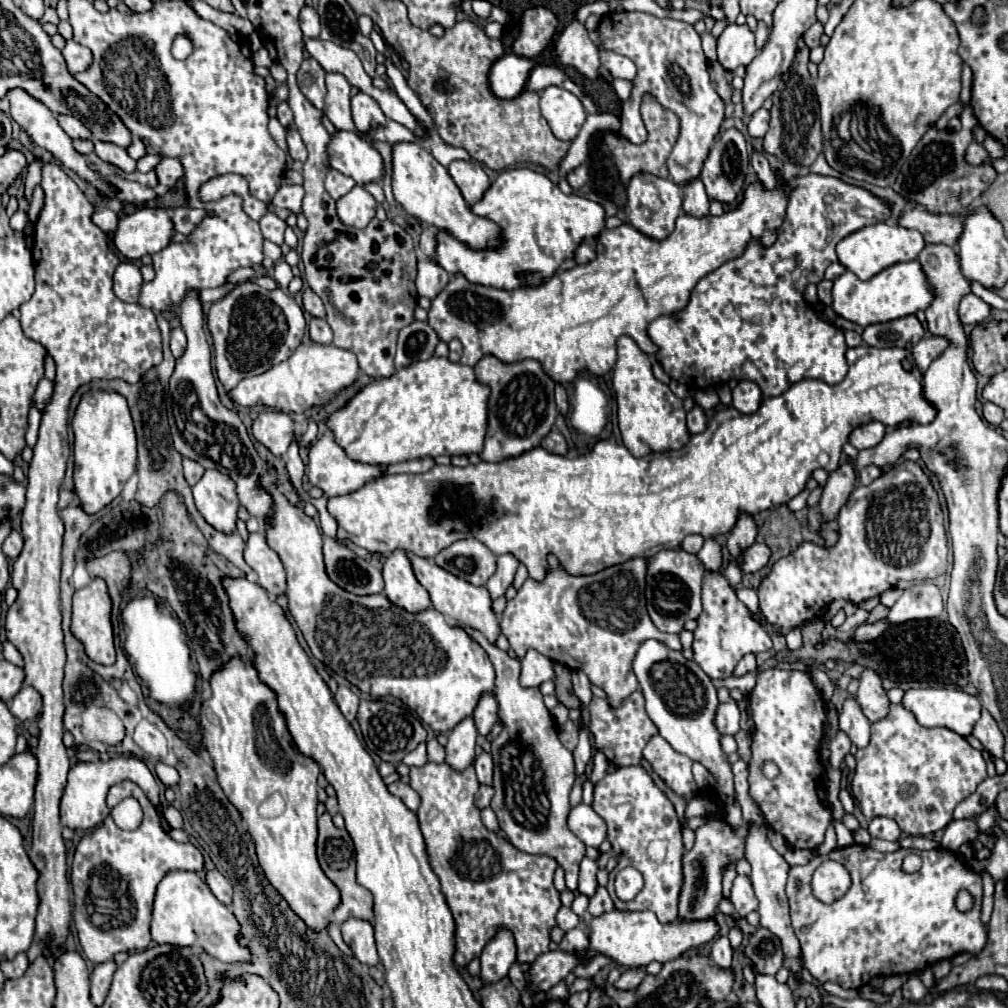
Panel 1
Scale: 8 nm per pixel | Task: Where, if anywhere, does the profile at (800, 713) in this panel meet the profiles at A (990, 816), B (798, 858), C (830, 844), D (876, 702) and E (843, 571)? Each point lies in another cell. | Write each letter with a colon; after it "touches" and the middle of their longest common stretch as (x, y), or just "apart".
A: apart
B: touches (802, 848)
C: touches (824, 835)
D: apart
E: apart

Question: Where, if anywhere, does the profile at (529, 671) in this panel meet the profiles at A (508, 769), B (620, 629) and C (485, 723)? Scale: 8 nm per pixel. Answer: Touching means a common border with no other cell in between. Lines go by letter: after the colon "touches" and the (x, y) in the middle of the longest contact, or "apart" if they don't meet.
A: touches (519, 677)
B: touches (540, 653)
C: apart

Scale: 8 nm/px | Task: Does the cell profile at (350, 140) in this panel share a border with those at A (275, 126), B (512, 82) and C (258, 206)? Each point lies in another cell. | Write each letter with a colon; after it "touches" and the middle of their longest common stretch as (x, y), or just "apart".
A: apart
B: apart
C: apart

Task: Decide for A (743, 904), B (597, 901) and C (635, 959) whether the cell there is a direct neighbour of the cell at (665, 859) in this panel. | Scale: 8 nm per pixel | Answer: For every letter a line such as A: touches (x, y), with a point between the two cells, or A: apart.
A: apart
B: touches (610, 897)
C: touches (650, 911)

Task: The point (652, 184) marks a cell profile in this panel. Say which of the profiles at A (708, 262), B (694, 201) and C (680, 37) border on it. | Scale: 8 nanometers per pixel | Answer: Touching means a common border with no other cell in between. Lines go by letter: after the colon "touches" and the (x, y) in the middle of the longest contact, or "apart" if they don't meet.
A: touches (651, 236)
B: touches (682, 198)
C: touches (674, 182)

